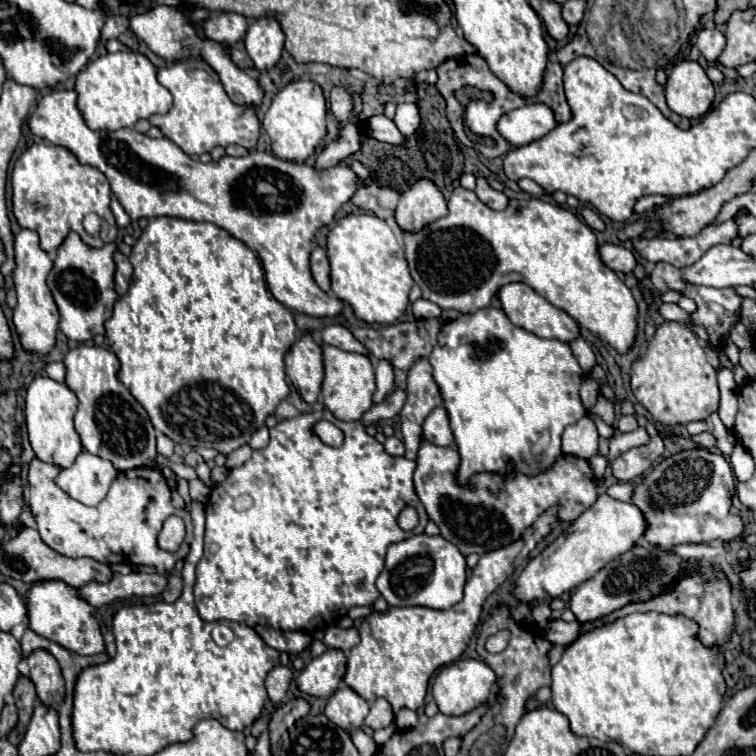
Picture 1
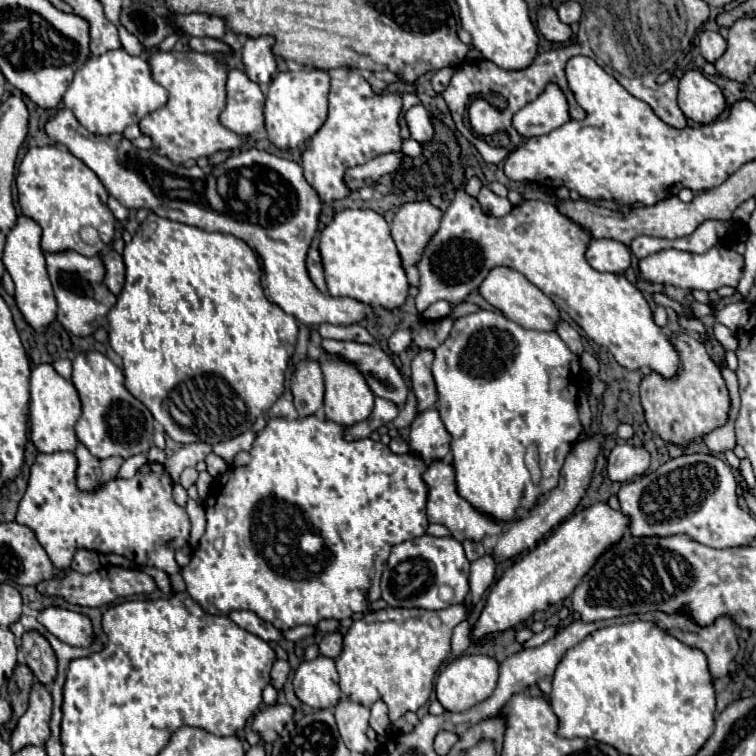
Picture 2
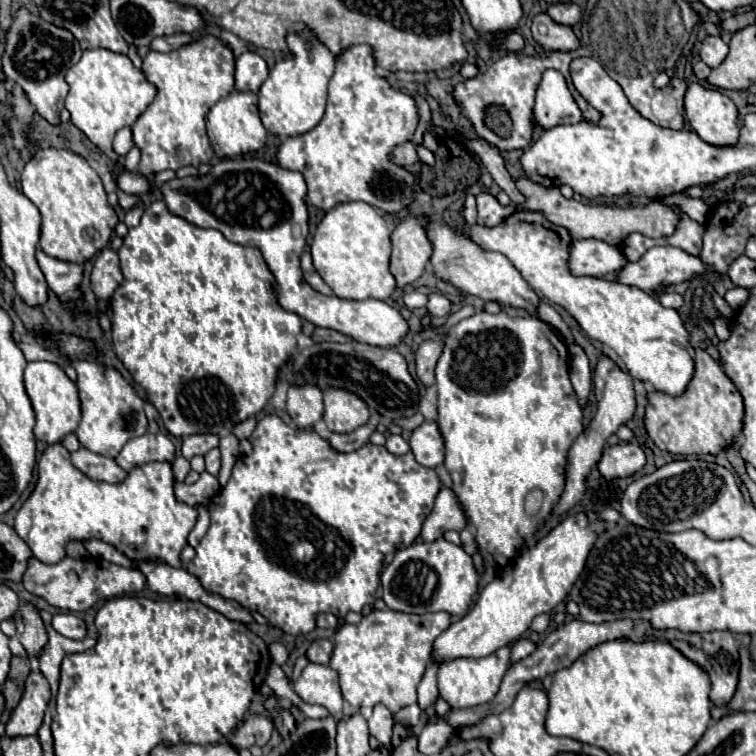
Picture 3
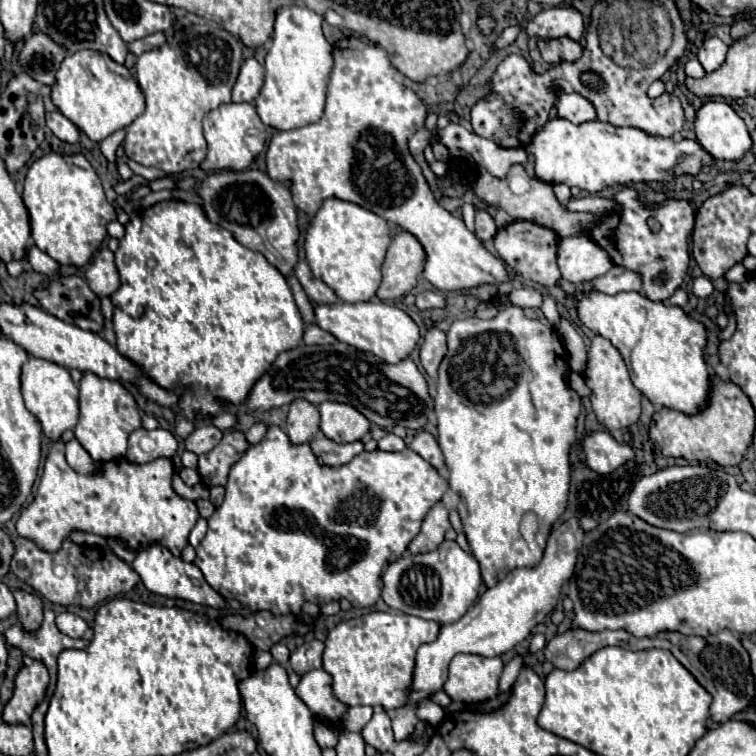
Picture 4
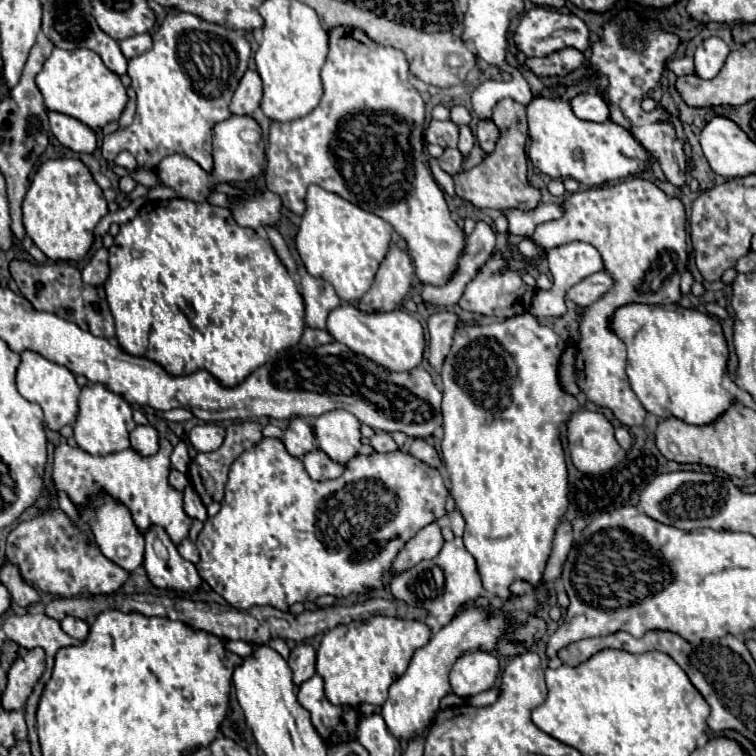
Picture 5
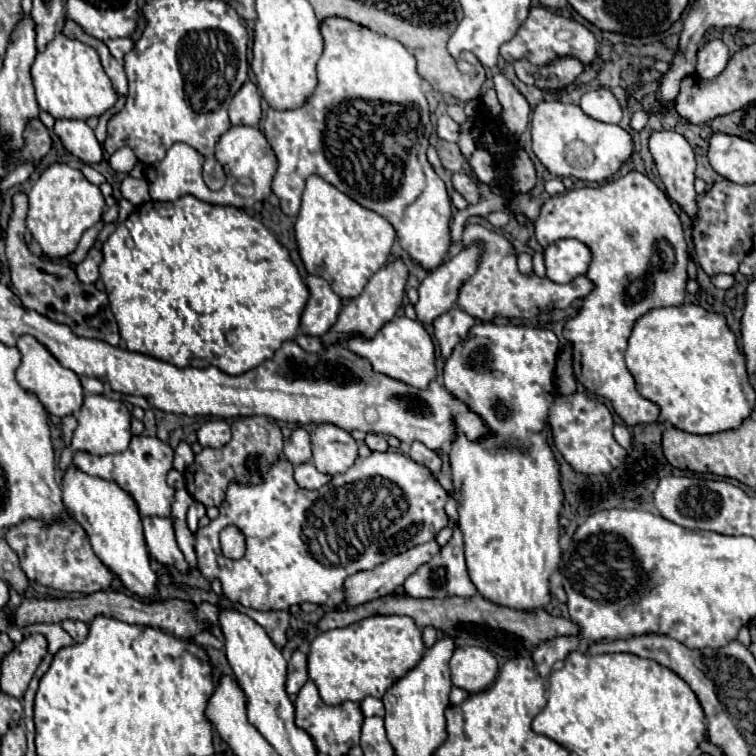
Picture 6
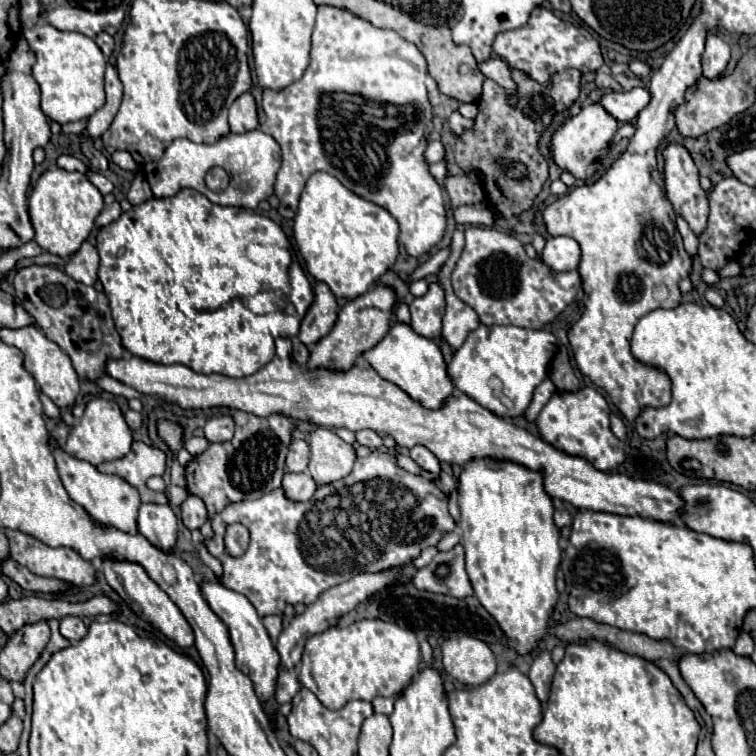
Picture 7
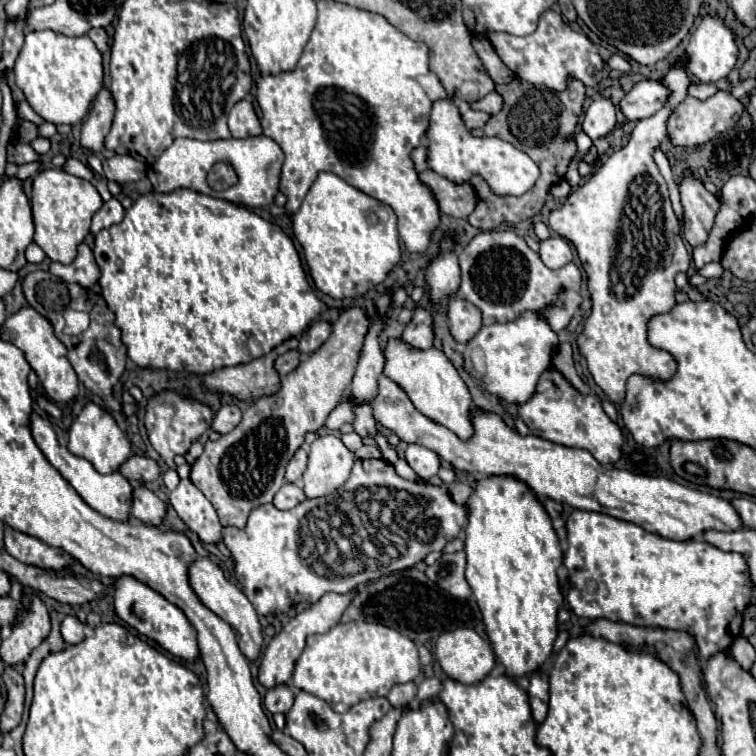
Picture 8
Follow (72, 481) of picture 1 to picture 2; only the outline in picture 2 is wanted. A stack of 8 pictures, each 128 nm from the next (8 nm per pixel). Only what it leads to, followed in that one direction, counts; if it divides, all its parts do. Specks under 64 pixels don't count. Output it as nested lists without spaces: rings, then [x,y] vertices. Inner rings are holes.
[[[80,442],[76,446],[76,458],[78,458],[78,470],[76,470],[78,478],[76,480],[78,480],[78,488],[82,490],[96,488],[94,480],[100,484],[112,480],[124,462],[124,458],[120,456],[106,458],[106,460],[94,460],[94,456]]]

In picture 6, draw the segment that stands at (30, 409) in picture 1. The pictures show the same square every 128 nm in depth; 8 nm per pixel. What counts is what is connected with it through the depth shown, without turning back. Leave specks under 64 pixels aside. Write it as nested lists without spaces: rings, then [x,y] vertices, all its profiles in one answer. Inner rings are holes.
[[[24,334],[24,336],[18,338],[18,344],[16,344],[16,346],[18,346],[18,350],[22,352],[22,362],[20,362],[18,370],[16,370],[16,380],[20,382],[22,388],[26,388],[26,390],[30,390],[30,392],[36,392],[36,396],[38,396],[40,402],[44,404],[46,412],[50,412],[50,414],[62,418],[62,416],[72,414],[74,410],[78,410],[78,408],[82,406],[84,390],[82,390],[82,386],[80,386],[78,376],[76,376],[72,370],[64,368],[64,366],[52,356],[52,352],[50,352],[44,344],[40,344],[34,336]]]

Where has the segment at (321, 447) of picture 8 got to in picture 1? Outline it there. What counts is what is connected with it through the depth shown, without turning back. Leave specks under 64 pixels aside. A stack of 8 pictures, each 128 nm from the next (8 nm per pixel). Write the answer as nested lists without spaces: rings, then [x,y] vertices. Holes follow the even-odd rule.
[[[322,346],[324,352],[324,382],[322,382],[322,400],[324,406],[338,420],[360,420],[364,412],[372,408],[372,396],[376,390],[372,360],[364,354],[344,352],[336,346]]]

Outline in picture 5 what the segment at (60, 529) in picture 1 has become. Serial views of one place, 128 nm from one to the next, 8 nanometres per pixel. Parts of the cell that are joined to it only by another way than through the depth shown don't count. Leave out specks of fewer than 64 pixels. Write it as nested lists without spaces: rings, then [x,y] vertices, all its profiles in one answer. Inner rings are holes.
[[[166,438],[160,440],[158,452],[152,456],[142,456],[134,448],[108,456],[92,456],[82,448],[72,448],[64,442],[58,444],[54,452],[54,492],[64,490],[76,506],[84,506],[88,498],[96,492],[108,492],[112,498],[130,508],[140,532],[146,532],[150,524],[158,524],[168,532],[174,544],[180,544],[188,536],[192,520],[182,510],[182,492],[174,490],[168,484],[170,454],[172,444]]]

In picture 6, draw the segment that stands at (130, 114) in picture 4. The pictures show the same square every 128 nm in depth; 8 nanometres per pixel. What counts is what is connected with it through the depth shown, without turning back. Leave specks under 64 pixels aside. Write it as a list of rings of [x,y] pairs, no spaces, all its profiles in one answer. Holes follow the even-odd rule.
[[[58,32],[46,44],[46,48],[36,54],[36,62],[32,64],[32,80],[40,110],[46,110],[56,120],[86,120],[90,116],[102,116],[118,100],[100,64],[98,52],[80,40],[68,38],[62,32]]]

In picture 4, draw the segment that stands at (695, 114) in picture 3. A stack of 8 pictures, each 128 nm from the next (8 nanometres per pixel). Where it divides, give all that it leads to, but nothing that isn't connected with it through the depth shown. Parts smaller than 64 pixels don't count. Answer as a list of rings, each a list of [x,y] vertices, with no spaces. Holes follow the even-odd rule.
[[[706,102],[696,112],[696,136],[716,160],[740,162],[752,148],[746,124],[726,102]]]

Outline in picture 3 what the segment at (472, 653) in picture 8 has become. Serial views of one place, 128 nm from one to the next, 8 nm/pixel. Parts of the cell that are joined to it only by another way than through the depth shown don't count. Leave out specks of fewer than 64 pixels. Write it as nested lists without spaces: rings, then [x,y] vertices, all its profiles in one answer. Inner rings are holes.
[[[508,646],[496,650],[492,656],[486,656],[486,658],[450,660],[448,664],[442,664],[438,668],[440,698],[444,698],[452,708],[468,708],[468,706],[486,704],[496,696],[508,666],[510,666],[510,648]]]

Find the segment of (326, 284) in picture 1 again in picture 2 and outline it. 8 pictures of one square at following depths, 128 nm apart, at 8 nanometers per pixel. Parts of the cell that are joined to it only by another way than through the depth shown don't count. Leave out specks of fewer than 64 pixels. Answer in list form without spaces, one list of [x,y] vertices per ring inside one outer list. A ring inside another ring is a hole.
[[[312,246],[308,250],[308,258],[306,258],[306,268],[308,268],[308,274],[310,274],[310,280],[314,282],[314,286],[320,290],[320,292],[328,292],[326,288],[326,282],[324,282],[324,272],[322,272],[322,262],[320,262],[320,254],[318,250]]]

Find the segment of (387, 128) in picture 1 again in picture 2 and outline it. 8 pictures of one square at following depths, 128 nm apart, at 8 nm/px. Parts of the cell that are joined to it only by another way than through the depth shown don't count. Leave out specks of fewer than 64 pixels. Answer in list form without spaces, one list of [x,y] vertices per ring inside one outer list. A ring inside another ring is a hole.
[[[408,138],[408,140],[404,140],[404,144],[402,144],[402,152],[404,152],[406,156],[418,158],[418,156],[422,156],[422,144],[416,142],[416,140],[412,140],[412,138]]]

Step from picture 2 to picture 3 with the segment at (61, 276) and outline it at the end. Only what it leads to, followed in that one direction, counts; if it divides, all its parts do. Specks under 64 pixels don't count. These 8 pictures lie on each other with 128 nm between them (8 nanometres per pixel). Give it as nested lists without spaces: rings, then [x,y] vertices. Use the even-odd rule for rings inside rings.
[[[42,250],[36,252],[36,260],[40,270],[46,276],[46,282],[50,286],[52,292],[56,292],[60,296],[60,300],[72,300],[78,298],[78,284],[82,280],[82,264],[72,264],[72,262],[62,262],[56,260],[48,254],[44,254]]]

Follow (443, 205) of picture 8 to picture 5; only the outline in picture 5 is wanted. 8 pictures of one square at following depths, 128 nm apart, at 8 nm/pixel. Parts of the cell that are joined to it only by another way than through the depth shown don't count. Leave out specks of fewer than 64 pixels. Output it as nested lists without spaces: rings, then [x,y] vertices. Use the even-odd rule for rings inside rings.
[[[504,98],[496,104],[494,114],[492,114],[492,122],[500,130],[500,140],[496,142],[494,152],[486,154],[482,164],[454,176],[456,194],[460,198],[472,202],[476,208],[490,208],[490,210],[522,208],[522,210],[532,210],[540,202],[540,192],[526,182],[526,152],[524,152],[526,138],[528,138],[526,106],[518,104],[512,98]]]

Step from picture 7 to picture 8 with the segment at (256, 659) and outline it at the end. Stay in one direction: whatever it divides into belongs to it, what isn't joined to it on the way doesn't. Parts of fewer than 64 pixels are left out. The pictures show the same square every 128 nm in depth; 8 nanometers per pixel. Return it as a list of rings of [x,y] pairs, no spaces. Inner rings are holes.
[[[210,556],[196,558],[188,566],[188,580],[190,580],[190,586],[192,586],[194,594],[200,598],[200,602],[208,610],[212,610],[218,618],[222,618],[224,622],[228,622],[232,626],[242,654],[246,658],[256,658],[260,654],[260,648],[262,648],[262,628],[260,628],[260,622],[258,622],[258,614],[256,614],[254,606],[250,604],[250,600],[246,598],[246,594],[240,588],[236,588],[224,576],[222,568],[214,560],[210,560]]]

